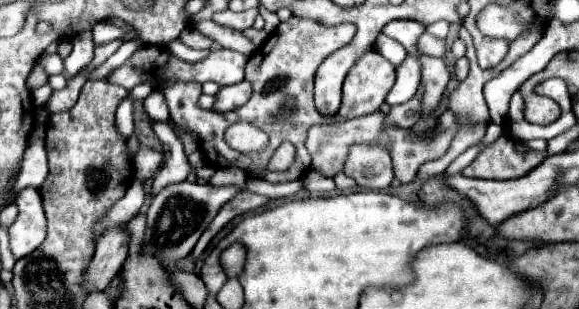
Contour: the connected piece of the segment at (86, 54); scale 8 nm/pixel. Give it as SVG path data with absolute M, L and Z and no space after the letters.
M91 30L83 31L81 35L77 35L77 37L73 39L73 51L71 51L71 55L63 61L67 77L77 75L81 69L85 69L85 67L93 61L93 49L95 49L95 47Z

